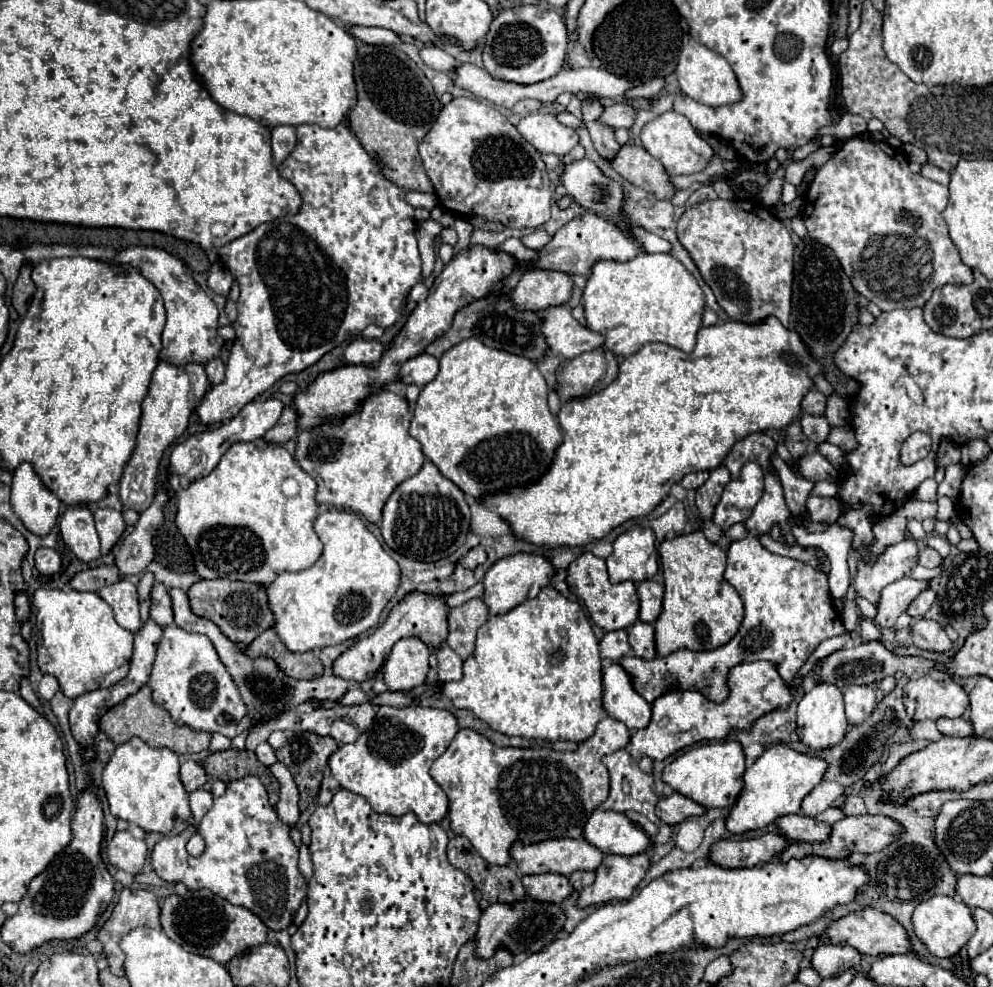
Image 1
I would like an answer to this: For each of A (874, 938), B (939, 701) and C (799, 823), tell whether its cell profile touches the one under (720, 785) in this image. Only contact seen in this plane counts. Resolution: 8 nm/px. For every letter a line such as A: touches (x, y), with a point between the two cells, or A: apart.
A: apart
B: apart
C: apart

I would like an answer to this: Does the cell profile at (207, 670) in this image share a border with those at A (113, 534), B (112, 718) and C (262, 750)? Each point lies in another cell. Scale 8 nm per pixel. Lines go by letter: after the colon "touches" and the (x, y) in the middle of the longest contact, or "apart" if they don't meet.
A: apart
B: touches (171, 716)
C: apart

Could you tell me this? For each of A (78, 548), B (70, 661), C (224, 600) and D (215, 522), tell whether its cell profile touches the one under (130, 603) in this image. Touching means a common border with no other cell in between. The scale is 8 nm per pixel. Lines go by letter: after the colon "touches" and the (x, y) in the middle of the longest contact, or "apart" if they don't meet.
A: apart
B: touches (114, 615)
C: apart
D: apart

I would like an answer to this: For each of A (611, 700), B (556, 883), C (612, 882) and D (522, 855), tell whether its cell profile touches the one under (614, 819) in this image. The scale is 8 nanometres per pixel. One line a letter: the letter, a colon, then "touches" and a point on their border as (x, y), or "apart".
A: apart
B: apart
C: touches (626, 855)
D: touches (593, 845)

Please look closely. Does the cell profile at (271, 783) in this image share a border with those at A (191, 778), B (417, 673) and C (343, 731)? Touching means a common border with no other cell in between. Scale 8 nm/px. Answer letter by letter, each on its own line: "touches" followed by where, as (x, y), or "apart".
A: touches (204, 769)
B: apart
C: apart

